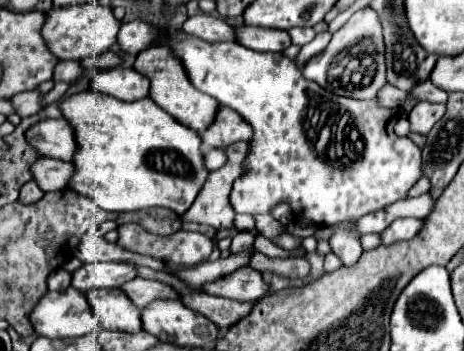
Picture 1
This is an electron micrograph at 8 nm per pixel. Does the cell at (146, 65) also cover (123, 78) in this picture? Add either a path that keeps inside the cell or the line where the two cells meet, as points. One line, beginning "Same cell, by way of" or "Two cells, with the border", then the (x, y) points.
Two cells, with the border (133, 68), (136, 69), (139, 73), (141, 73), (141, 75), (145, 75), (145, 77), (149, 79), (149, 96)

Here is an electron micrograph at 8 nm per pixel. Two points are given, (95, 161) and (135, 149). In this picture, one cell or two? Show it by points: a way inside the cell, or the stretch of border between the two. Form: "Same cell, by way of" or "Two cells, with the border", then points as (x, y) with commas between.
Same cell, by way of (124, 158)

